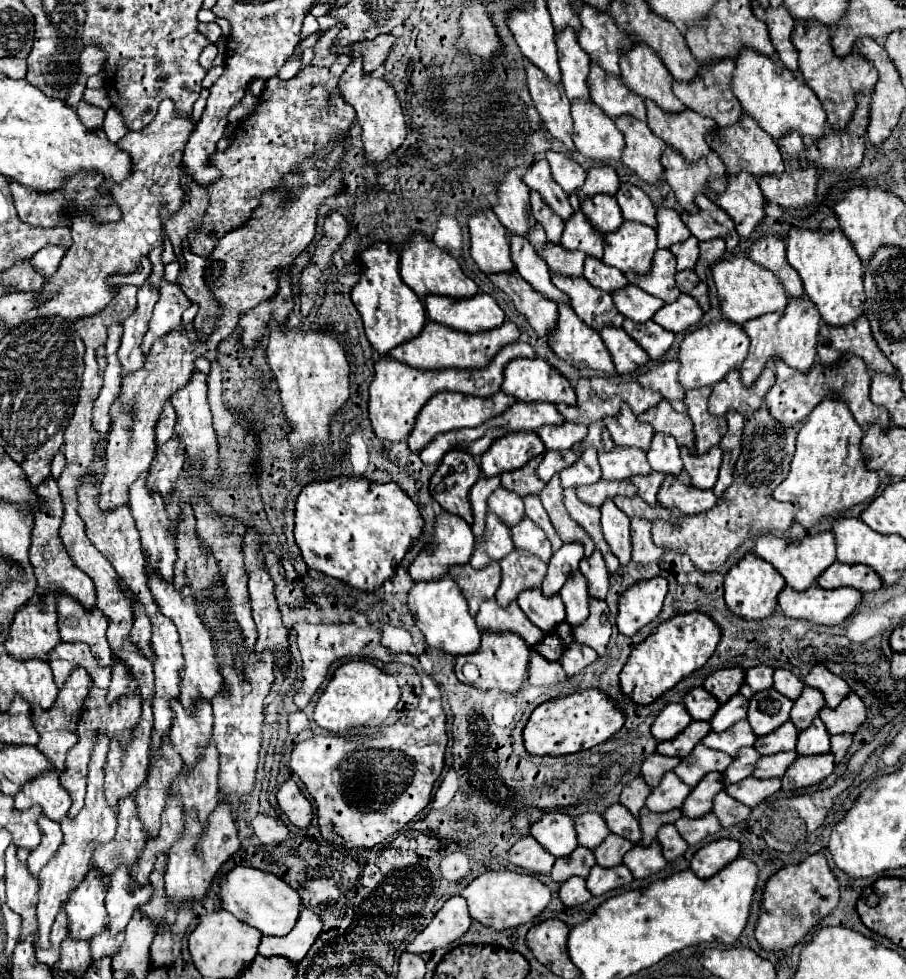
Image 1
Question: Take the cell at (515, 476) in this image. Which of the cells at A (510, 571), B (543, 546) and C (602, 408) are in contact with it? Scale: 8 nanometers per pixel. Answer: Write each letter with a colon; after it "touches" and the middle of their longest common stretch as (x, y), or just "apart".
A: apart
B: apart
C: apart

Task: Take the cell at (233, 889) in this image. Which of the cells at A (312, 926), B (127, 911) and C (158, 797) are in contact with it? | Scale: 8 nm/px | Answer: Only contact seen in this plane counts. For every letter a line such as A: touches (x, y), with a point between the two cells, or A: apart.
A: touches (290, 930)
B: apart
C: apart

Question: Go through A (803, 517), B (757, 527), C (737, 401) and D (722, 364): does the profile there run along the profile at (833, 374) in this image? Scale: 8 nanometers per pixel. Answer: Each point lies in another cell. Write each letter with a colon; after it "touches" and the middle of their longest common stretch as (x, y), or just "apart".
A: touches (840, 401)
B: touches (776, 418)
C: touches (774, 380)
D: apart

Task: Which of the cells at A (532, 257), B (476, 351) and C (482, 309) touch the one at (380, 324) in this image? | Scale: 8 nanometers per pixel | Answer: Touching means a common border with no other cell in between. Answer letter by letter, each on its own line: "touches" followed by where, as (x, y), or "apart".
A: apart
B: touches (410, 338)
C: touches (424, 308)

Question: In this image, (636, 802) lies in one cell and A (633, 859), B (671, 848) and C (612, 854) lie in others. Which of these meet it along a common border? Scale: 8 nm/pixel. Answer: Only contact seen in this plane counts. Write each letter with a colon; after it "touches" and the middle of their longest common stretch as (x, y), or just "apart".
A: apart
B: apart
C: apart

